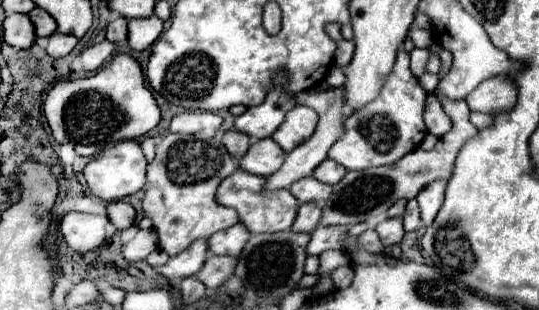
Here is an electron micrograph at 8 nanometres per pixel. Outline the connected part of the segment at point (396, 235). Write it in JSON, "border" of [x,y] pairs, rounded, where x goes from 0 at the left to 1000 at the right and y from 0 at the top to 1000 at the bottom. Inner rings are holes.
{"border":[[[729,700],[729,706],[714,706],[699,726],[696,739],[703,752],[703,771],[707,784],[718,797],[718,790],[733,790],[748,771],[751,745],[748,745],[748,706],[744,700]]]}

